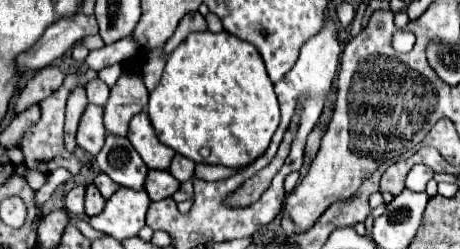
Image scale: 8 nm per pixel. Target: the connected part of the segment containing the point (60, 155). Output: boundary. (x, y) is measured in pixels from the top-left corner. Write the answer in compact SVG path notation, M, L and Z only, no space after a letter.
M73 66L67 76L65 76L65 82L59 90L55 90L49 98L45 98L41 102L41 120L29 128L29 132L25 134L25 138L21 140L21 150L25 154L25 166L29 170L39 170L39 172L45 172L45 174L51 174L55 168L63 166L67 168L71 174L77 174L79 168L81 168L81 162L65 150L63 146L63 122L65 122L65 104L67 104L67 98L71 94L73 88L77 86L87 86L93 78L97 78L97 74L93 70L87 70L85 74L75 74L77 72L77 66Z

